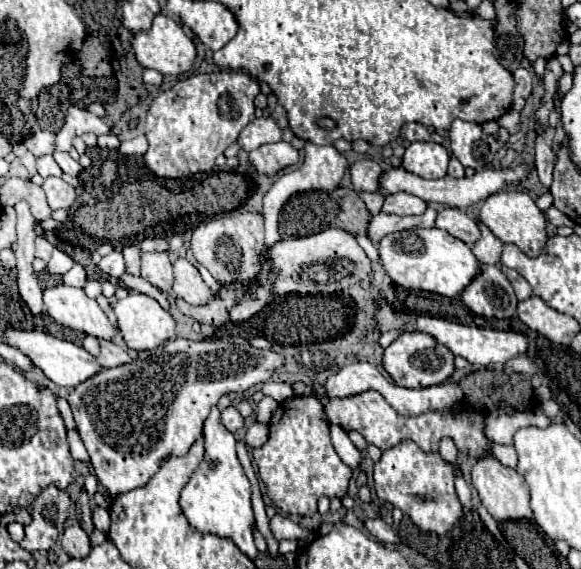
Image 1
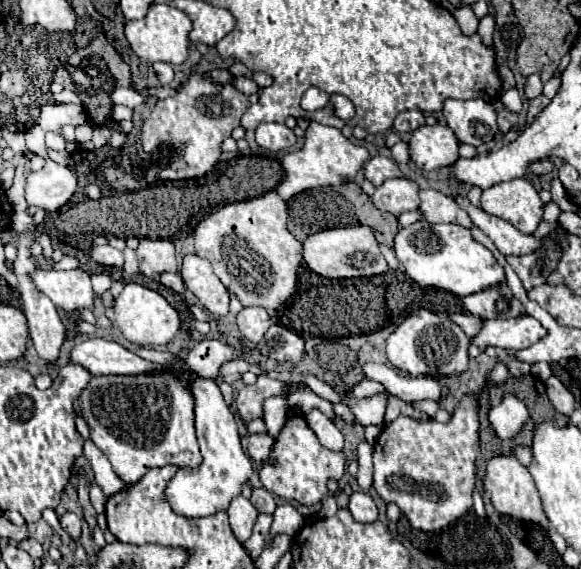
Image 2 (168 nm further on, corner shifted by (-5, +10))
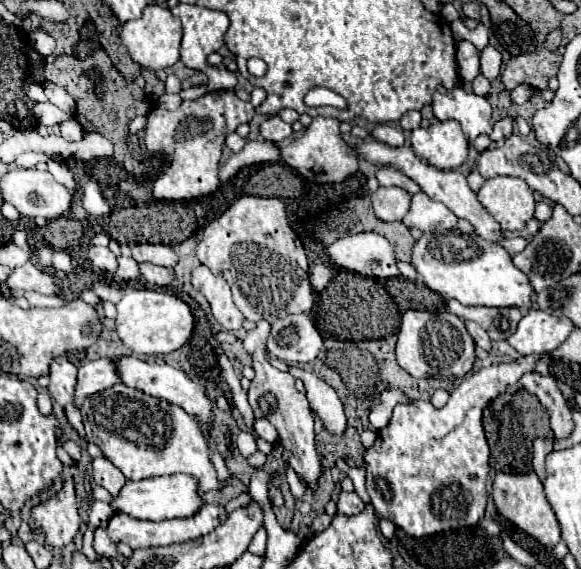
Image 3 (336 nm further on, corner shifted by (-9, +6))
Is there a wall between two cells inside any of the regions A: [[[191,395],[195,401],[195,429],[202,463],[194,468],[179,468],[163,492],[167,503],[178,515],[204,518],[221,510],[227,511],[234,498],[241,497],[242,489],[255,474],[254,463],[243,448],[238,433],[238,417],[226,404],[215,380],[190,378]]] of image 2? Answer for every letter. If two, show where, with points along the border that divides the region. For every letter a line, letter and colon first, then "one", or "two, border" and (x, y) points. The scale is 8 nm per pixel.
A: one

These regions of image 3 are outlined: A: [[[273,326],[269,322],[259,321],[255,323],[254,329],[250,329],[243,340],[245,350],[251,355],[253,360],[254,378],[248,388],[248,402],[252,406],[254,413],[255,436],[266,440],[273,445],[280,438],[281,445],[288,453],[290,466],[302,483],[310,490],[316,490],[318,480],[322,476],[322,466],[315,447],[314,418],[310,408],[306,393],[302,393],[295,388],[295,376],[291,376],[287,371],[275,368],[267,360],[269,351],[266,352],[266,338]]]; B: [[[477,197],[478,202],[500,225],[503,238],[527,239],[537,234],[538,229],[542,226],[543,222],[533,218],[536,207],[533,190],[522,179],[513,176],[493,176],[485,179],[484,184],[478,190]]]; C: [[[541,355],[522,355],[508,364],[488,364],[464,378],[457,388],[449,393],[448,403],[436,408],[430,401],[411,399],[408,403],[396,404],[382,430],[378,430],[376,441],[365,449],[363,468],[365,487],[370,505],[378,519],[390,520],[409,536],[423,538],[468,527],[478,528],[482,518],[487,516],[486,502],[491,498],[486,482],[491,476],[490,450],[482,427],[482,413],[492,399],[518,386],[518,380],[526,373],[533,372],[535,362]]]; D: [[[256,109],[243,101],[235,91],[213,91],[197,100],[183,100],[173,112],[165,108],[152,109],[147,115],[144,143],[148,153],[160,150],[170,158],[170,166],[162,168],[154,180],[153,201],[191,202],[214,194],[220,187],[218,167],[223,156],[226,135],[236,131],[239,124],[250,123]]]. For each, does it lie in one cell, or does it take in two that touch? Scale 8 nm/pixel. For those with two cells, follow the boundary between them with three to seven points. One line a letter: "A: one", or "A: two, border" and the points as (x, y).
A: two, border (255, 419), (264, 417), (279, 435)
B: two, border (533, 219), (520, 229), (501, 230)
C: one
D: one

